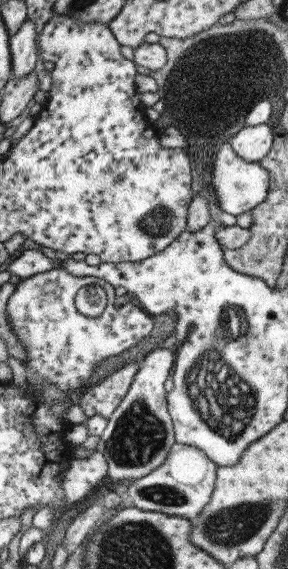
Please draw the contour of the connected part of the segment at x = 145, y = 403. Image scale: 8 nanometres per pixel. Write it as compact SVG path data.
M155 349L141 362L143 366L135 374L127 396L108 419L96 446L96 451L106 459L107 475L114 481L126 482L128 479L145 477L165 461L169 449L176 442L165 391L165 381L169 379L176 362L175 350Z

